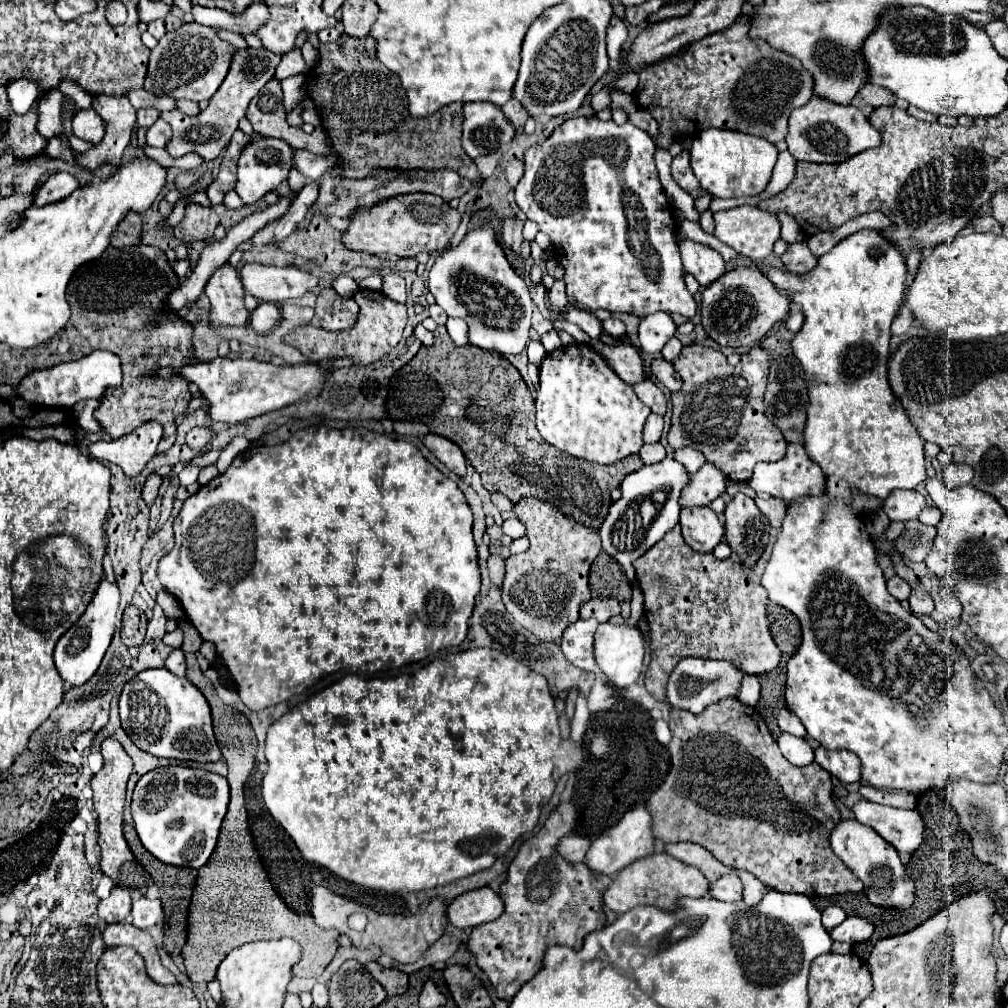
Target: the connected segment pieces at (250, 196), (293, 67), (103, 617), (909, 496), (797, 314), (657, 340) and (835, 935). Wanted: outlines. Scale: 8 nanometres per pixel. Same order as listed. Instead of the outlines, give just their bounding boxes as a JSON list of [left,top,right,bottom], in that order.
[[235,138,295,204],[277,52,309,80],[55,576,119,686],[883,490,927,522],[785,308,803,332],[639,312,677,352],[829,916,873,944]]

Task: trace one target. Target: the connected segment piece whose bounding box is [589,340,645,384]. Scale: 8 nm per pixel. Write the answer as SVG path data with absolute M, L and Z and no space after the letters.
M589 340L589 346L599 352L599 356L611 366L611 370L623 378L627 384L637 384L645 380L645 370L643 370L643 360L635 346L629 342L617 342L617 344L605 344L601 340Z

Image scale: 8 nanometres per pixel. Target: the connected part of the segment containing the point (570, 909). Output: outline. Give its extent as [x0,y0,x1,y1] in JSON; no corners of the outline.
[467,802,613,1000]

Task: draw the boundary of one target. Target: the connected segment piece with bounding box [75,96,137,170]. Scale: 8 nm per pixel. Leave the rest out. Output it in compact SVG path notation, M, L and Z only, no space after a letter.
M93 96L93 108L105 120L107 132L99 146L77 152L75 162L85 170L97 170L103 164L121 166L121 154L129 146L129 128L137 120L137 110L125 96Z

